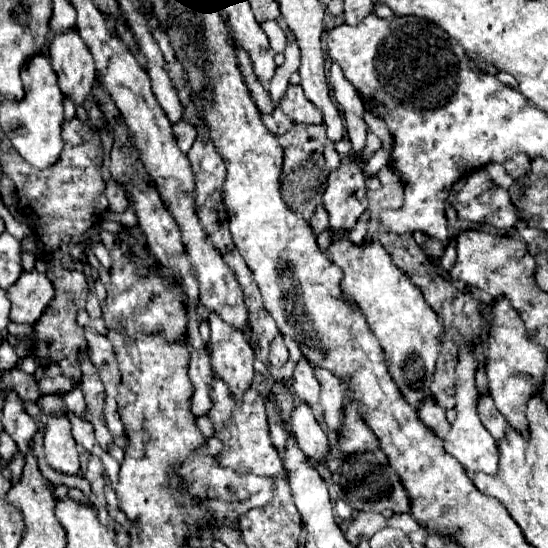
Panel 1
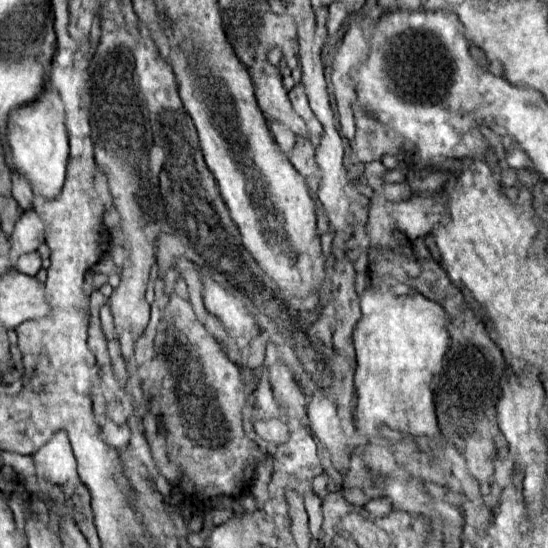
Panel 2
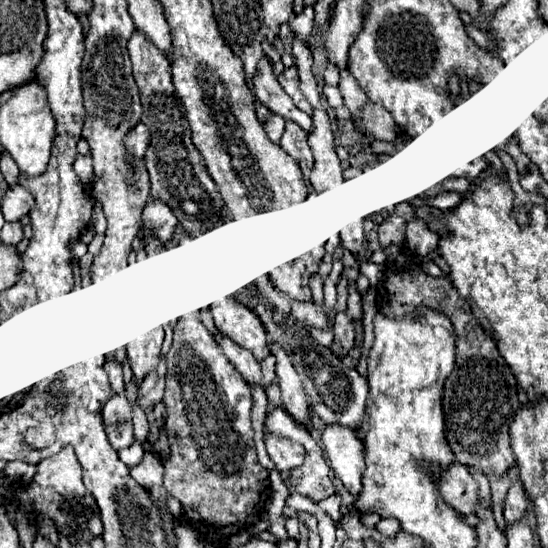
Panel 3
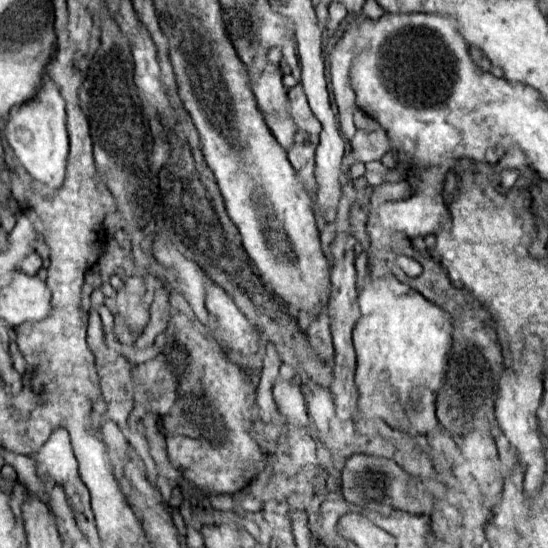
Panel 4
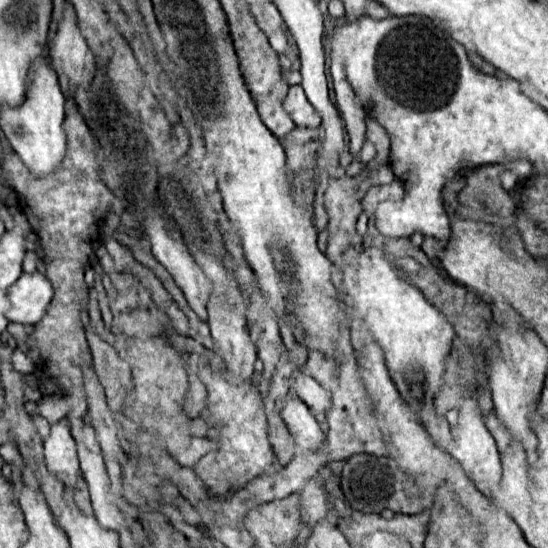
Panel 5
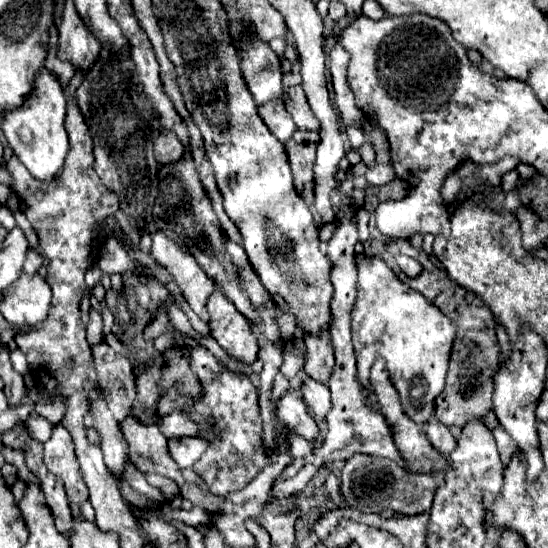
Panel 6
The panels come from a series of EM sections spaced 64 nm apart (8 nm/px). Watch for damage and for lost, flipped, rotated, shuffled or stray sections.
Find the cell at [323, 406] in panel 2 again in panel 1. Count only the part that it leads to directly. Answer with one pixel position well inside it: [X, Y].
[306, 386]

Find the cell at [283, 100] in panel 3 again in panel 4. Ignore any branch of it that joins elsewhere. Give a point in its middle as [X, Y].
[265, 78]

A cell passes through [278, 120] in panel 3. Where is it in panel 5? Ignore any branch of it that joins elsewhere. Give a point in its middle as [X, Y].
[271, 112]

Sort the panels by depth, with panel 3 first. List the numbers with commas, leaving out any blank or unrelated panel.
3, 2, 4, 6, 5, 1

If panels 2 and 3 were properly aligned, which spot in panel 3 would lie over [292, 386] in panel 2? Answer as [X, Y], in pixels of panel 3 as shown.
[305, 408]

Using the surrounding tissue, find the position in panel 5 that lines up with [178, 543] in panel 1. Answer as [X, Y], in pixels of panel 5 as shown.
[178, 543]

